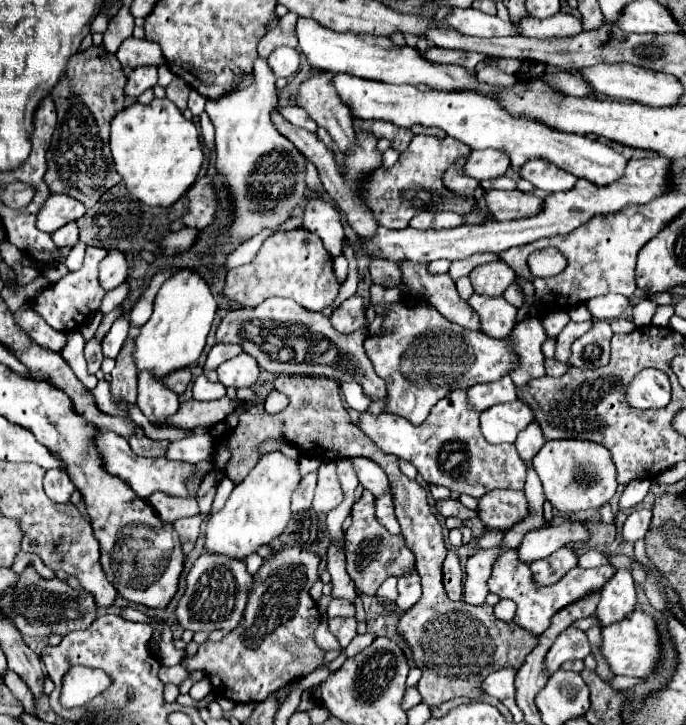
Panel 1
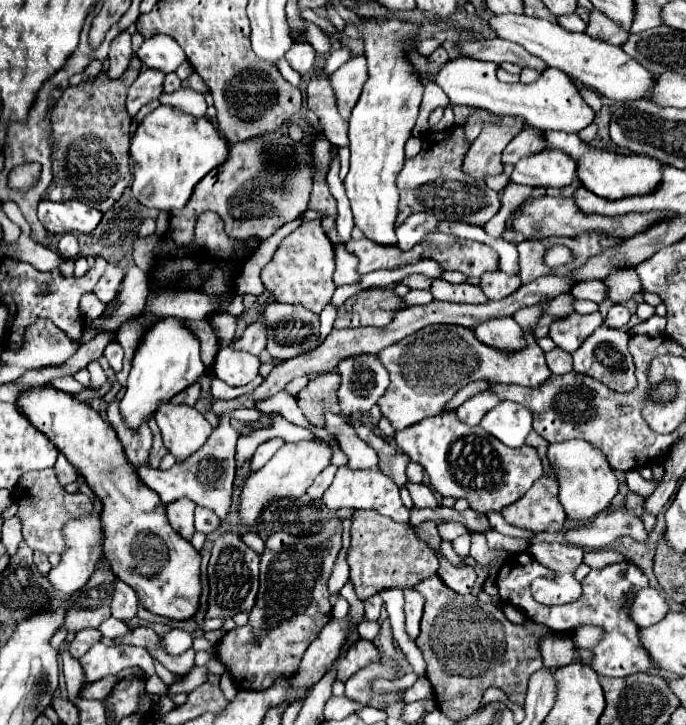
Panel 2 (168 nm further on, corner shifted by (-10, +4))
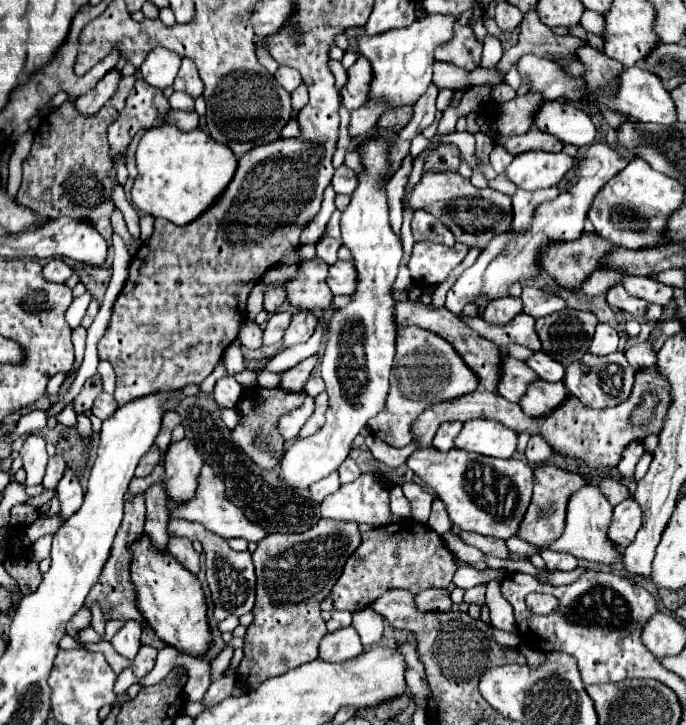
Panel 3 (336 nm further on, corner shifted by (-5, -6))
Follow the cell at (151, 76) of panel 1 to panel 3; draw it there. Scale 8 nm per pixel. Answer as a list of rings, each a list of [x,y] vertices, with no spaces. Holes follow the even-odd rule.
[[[144,79],[136,81],[136,87],[126,99],[122,115],[110,125],[108,139],[112,147],[112,159],[116,153],[126,153],[128,143],[138,133],[138,129],[150,129],[162,125],[162,115],[170,109],[168,99],[160,89],[150,87]]]

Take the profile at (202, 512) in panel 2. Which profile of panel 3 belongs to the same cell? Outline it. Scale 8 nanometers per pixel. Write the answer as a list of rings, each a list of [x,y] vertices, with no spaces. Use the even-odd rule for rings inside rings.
[[[170,519],[168,523],[168,533],[196,539],[202,543],[204,553],[206,553],[206,579],[210,585],[212,601],[214,601],[214,617],[216,621],[224,621],[228,615],[244,615],[250,613],[254,607],[254,587],[256,587],[256,577],[254,577],[254,565],[252,557],[248,551],[238,553],[234,551],[226,539],[222,539],[216,533],[210,533],[206,527],[194,521],[182,521],[182,519]]]

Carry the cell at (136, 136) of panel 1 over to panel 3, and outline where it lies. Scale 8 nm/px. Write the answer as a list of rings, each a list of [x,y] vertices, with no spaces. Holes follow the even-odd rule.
[[[170,125],[152,127],[142,135],[136,149],[138,177],[132,185],[132,205],[144,215],[186,225],[210,207],[216,195],[222,195],[236,171],[236,163],[236,155],[210,139],[202,129],[184,133]]]

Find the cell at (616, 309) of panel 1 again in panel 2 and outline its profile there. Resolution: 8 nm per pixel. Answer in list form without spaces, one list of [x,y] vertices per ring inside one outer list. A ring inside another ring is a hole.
[[[613,305],[609,309],[609,313],[607,313],[607,317],[603,319],[603,325],[609,327],[609,329],[621,329],[621,327],[627,325],[629,317],[631,315],[629,315],[629,311],[623,305]]]

